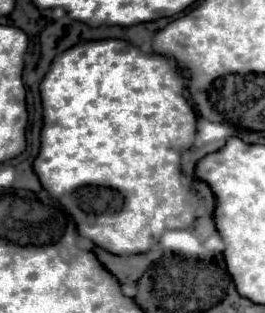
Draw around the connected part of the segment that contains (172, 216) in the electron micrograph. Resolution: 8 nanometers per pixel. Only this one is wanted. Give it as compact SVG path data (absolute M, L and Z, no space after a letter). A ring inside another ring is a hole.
M96 40L78 44L64 54L60 54L54 62L50 72L40 84L42 104L44 104L44 128L42 128L42 148L38 158L34 160L34 170L42 182L42 186L62 202L62 206L72 214L76 220L78 232L82 238L92 240L100 248L112 252L112 254L144 254L152 246L156 246L166 230L190 230L196 222L196 200L200 198L194 190L184 188L182 184L182 152L188 152L194 146L198 128L196 128L196 110L192 110L186 78L182 74L182 68L176 64L176 60L162 56L162 54L144 54L126 40Z

